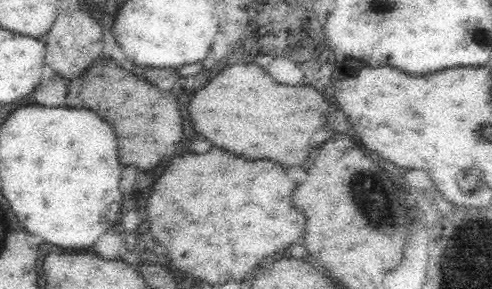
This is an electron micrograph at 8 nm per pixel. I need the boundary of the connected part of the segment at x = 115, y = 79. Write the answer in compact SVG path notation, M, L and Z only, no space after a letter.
M102 52L91 65L67 82L67 106L85 106L107 120L117 134L117 152L121 164L135 164L139 170L153 168L165 156L169 144L181 138L181 112L171 92L161 92L147 80L125 72Z

